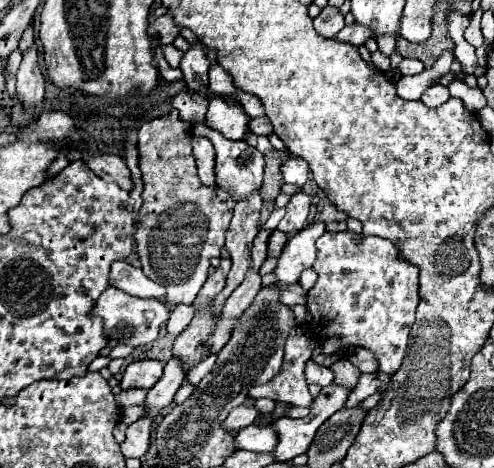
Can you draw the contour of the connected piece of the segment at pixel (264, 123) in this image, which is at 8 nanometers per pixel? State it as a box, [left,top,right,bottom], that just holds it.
[248,118,272,136]

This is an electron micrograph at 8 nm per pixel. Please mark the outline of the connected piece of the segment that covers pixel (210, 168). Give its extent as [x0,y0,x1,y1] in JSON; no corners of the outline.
[192,136,216,186]

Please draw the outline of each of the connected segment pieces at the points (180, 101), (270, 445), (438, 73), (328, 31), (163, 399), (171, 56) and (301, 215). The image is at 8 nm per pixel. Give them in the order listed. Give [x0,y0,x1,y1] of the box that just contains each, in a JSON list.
[[172,90,208,124],[234,426,276,452],[396,52,454,100],[314,6,344,38],[144,360,184,418],[162,44,182,68],[278,192,310,234]]

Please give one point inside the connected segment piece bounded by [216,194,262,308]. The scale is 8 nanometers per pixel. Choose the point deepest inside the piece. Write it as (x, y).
(244, 227)

